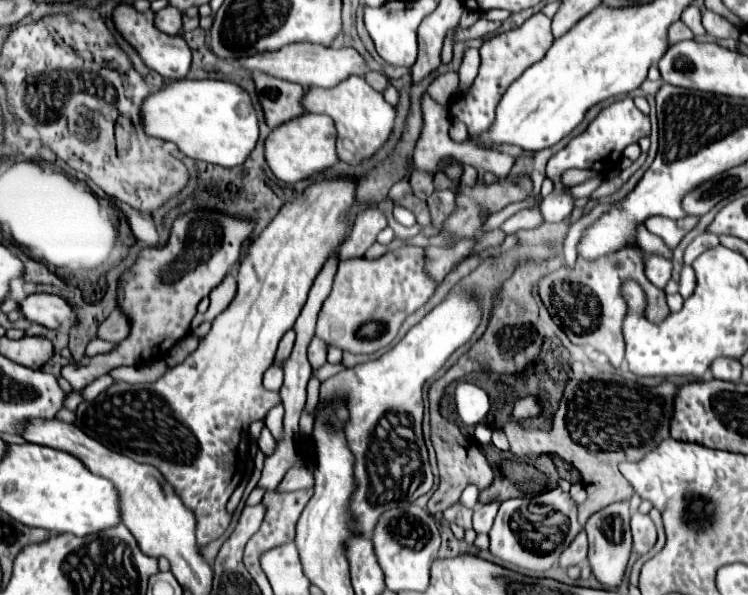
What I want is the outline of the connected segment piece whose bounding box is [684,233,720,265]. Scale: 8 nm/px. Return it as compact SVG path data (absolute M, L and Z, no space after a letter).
M702 233L698 235L688 247L686 247L686 253L684 253L684 263L686 265L692 265L692 261L702 255L704 251L712 249L712 247L718 247L720 245L720 239L716 235L710 235L710 233Z

